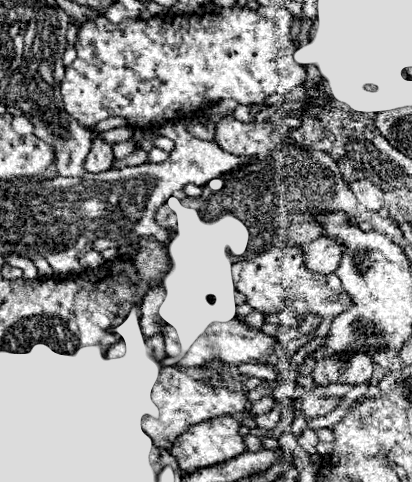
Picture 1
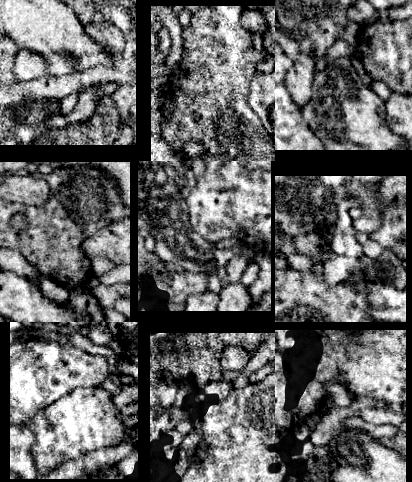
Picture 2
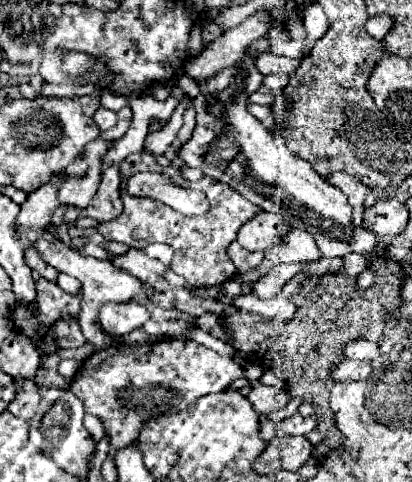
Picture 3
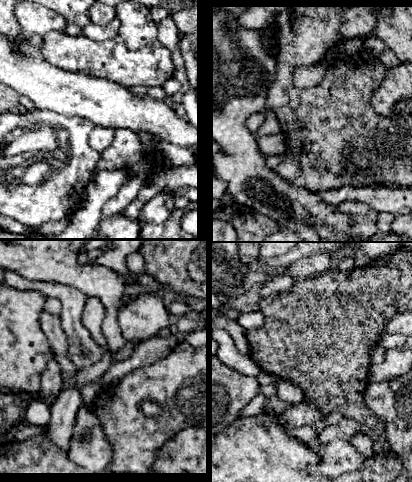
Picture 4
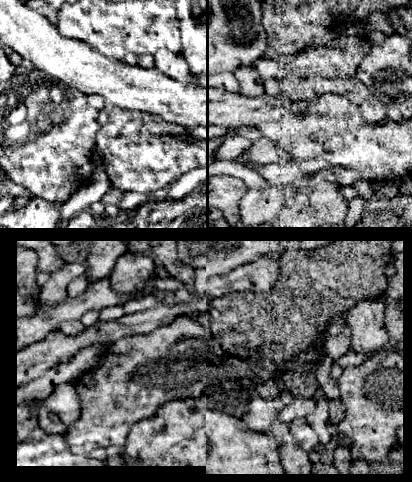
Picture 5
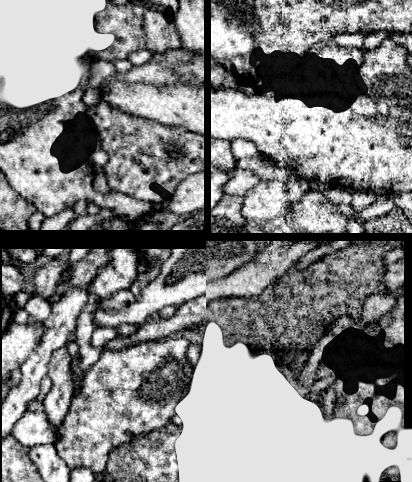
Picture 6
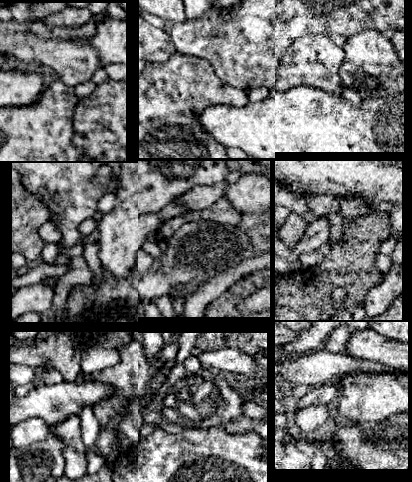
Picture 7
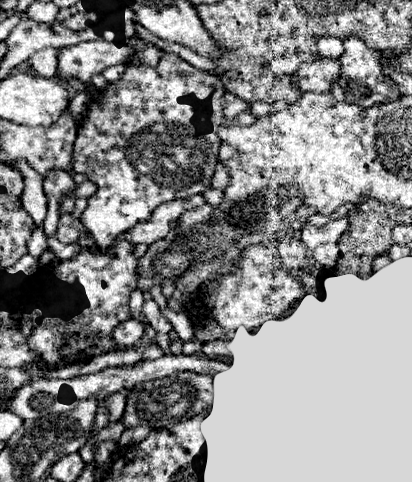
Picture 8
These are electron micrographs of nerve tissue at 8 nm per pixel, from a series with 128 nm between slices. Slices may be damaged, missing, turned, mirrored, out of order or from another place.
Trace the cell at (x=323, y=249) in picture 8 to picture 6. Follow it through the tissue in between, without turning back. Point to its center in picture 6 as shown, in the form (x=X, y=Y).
(x=361, y=198)

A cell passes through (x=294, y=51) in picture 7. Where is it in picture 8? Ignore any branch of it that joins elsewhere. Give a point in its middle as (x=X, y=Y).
(x=317, y=76)

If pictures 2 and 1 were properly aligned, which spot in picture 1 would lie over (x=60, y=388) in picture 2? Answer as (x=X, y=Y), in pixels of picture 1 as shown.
(x=196, y=417)

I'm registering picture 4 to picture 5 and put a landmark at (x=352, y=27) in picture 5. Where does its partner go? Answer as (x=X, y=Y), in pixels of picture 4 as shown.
(x=359, y=55)

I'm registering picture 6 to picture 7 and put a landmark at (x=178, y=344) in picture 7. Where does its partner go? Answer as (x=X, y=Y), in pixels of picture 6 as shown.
(x=187, y=340)

